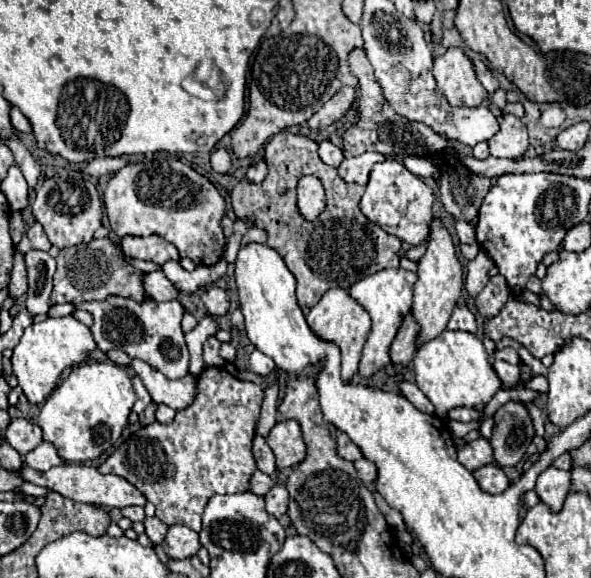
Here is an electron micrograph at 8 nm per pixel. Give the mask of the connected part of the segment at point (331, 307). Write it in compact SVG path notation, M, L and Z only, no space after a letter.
M337 287L337 289L329 289L321 297L321 301L311 307L311 311L307 315L307 323L313 329L313 333L317 333L321 339L333 341L339 345L341 357L343 357L343 379L349 381L353 377L353 373L357 373L357 369L359 369L361 351L363 351L363 345L365 345L369 331L371 331L369 313L349 295L347 289Z

